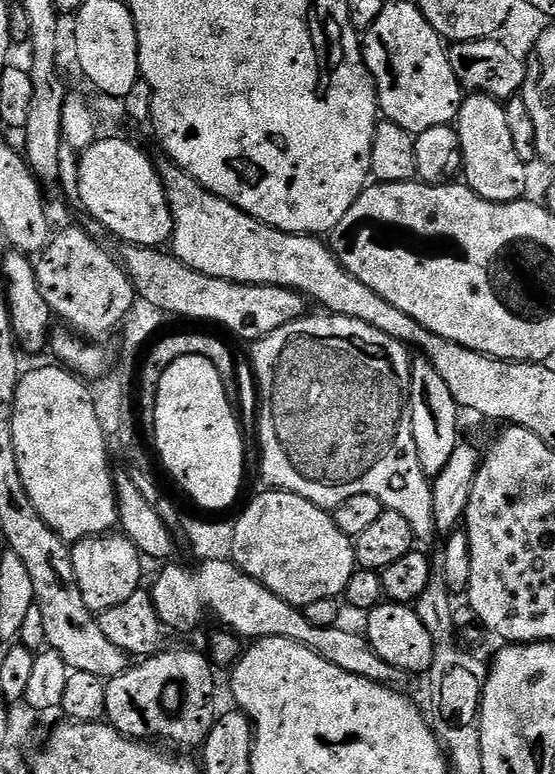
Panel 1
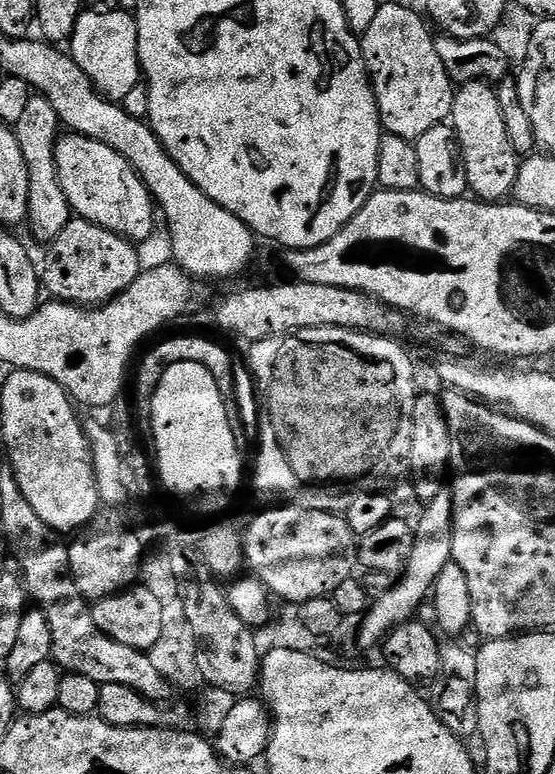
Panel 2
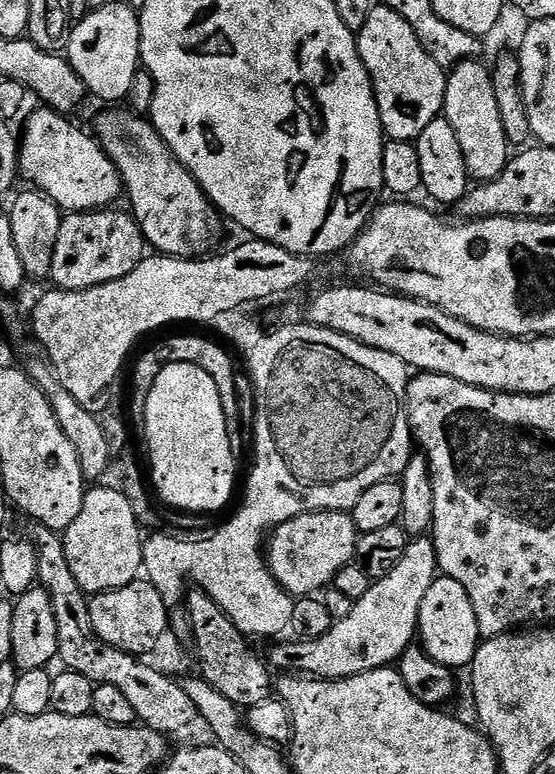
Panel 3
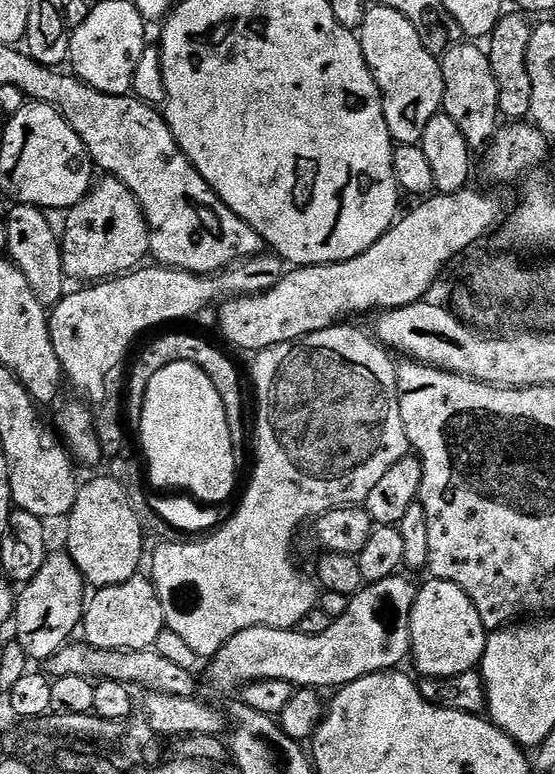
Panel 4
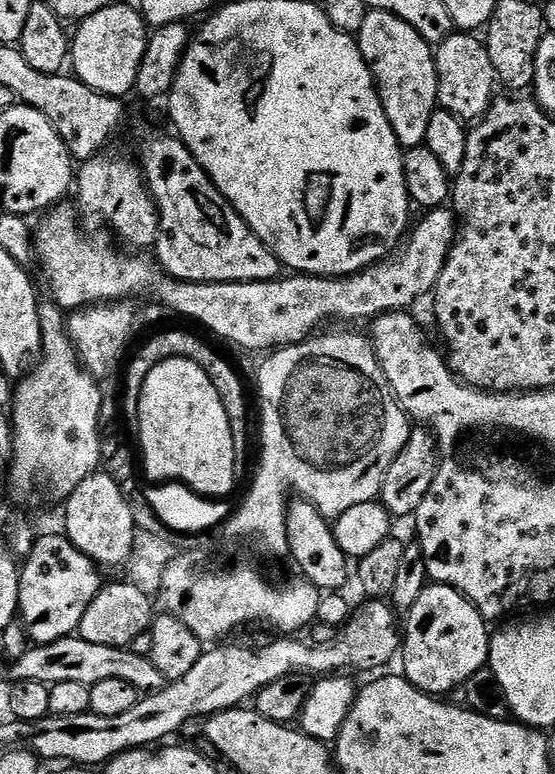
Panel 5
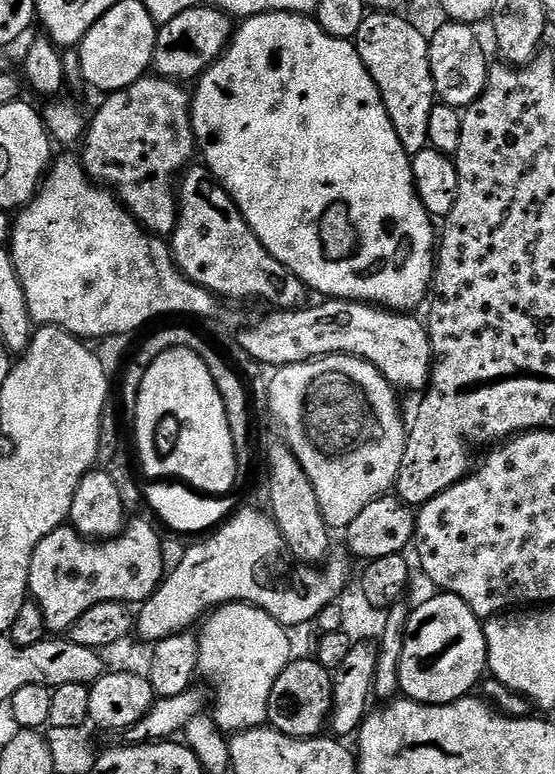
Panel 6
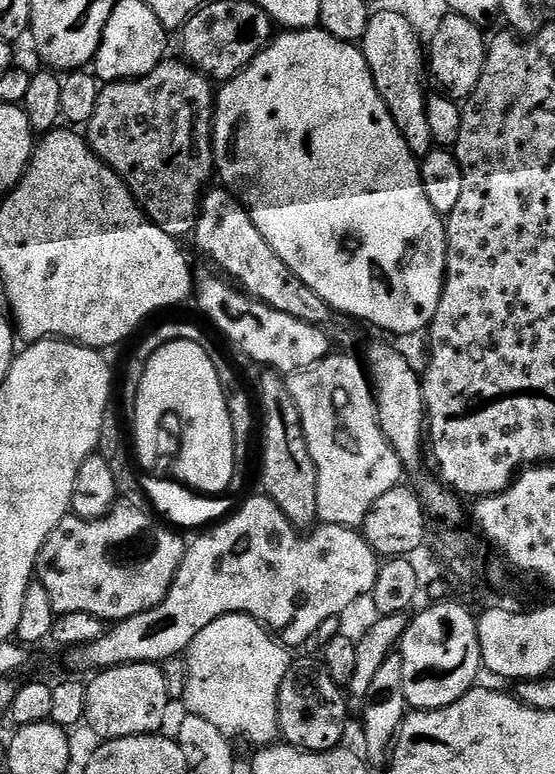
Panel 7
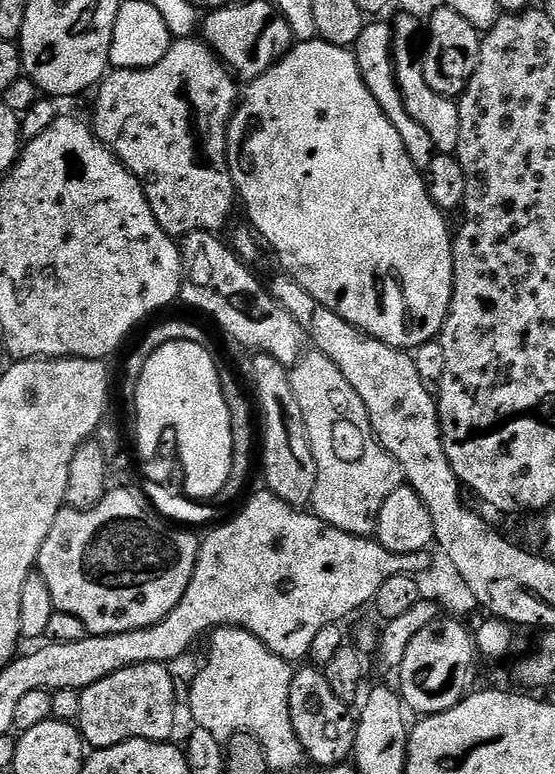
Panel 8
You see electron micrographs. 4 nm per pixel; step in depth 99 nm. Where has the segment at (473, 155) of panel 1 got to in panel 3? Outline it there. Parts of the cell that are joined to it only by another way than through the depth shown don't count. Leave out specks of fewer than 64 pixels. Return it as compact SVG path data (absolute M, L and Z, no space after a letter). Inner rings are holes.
M479 59L465 60L447 73L448 85L442 113L443 119L454 126L454 132L462 142L469 177L476 182L498 178L498 174L506 170L510 159L506 126L502 126L502 110L498 108L498 94L492 74L489 65L480 63L484 62Z

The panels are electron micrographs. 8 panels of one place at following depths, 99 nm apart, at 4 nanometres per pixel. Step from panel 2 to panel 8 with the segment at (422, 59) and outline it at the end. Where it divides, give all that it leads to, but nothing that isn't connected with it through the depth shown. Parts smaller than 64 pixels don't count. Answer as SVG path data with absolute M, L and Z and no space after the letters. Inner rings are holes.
M365 23L362 34L358 34L358 42L354 46L354 51L358 70L362 74L362 82L366 82L370 94L374 94L374 102L378 102L378 106L382 106L382 114L386 114L386 118L390 118L390 126L394 126L394 130L398 130L398 138L402 138L402 146L406 146L406 154L410 154L410 162L414 162L416 168L426 170L438 153L434 142L430 142L430 134L426 134L426 130L422 130L422 126L418 126L418 122L414 122L414 118L410 118L410 114L406 114L406 106L402 102L396 82L396 67L392 61L391 23Z

